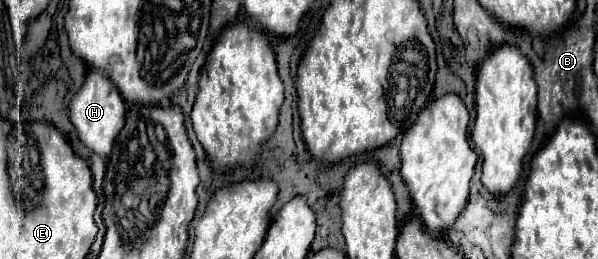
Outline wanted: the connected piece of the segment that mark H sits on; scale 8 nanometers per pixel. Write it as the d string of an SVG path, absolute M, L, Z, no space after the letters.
M91 70L83 80L81 90L73 96L69 104L69 116L73 126L77 128L81 142L95 154L109 156L115 144L115 138L125 124L125 100L119 96L119 90L115 88L115 84L111 84L111 80L103 76L103 72Z

